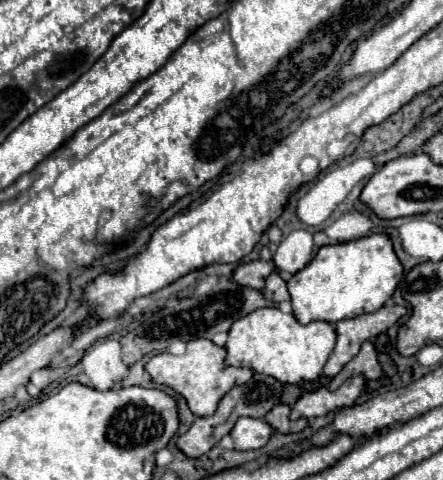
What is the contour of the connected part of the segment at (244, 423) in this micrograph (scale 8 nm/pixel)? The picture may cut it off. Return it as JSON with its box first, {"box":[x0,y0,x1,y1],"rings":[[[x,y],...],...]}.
{"box":[230,417,272,449],"rings":[[[240,417],[230,431],[234,439],[236,449],[260,449],[268,443],[272,435],[272,427],[266,419],[254,419],[254,417]]]}

